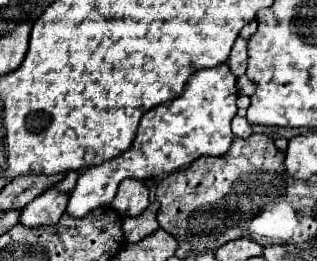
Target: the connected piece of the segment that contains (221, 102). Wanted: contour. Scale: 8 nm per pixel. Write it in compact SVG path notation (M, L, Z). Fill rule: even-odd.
M227 63L193 73L187 79L181 97L161 103L149 109L145 117L141 117L141 125L131 149L121 153L121 157L115 157L113 161L105 161L101 165L93 165L79 175L77 185L71 191L67 213L71 217L85 217L95 207L109 205L117 193L119 183L127 177L145 181L177 171L181 167L189 167L201 155L227 153L233 139L231 119L237 115L235 101L239 93L235 83L237 77L231 73Z

